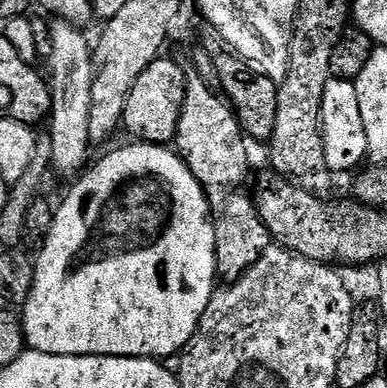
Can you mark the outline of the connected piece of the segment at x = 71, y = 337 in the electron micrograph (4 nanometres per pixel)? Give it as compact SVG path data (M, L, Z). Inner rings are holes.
M129 143L114 153L109 153L98 165L90 164L76 178L73 190L65 197L65 202L56 206L53 215L53 226L40 246L41 254L35 257L35 279L31 287L31 295L25 300L23 312L20 314L21 325L25 329L25 343L28 348L43 351L47 355L75 355L76 357L148 357L164 359L167 356L180 354L185 344L195 335L197 324L203 319L203 311L207 311L207 303L211 299L218 284L217 264L215 263L215 227L209 216L207 195L191 175L184 161L172 148L163 145L147 145ZM89 245L141 245L138 249L129 249L126 253L109 253L98 261L89 261Z

